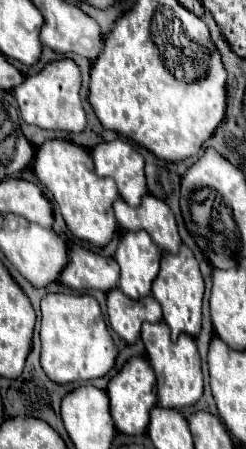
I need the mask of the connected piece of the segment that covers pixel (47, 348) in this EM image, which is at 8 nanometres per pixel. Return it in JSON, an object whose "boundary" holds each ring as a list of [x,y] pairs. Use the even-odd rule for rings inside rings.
{"boundary":[[[46,293],[42,299],[42,327],[40,327],[40,365],[44,373],[56,383],[88,381],[104,377],[118,355],[118,349],[108,333],[100,305],[92,295]]]}

